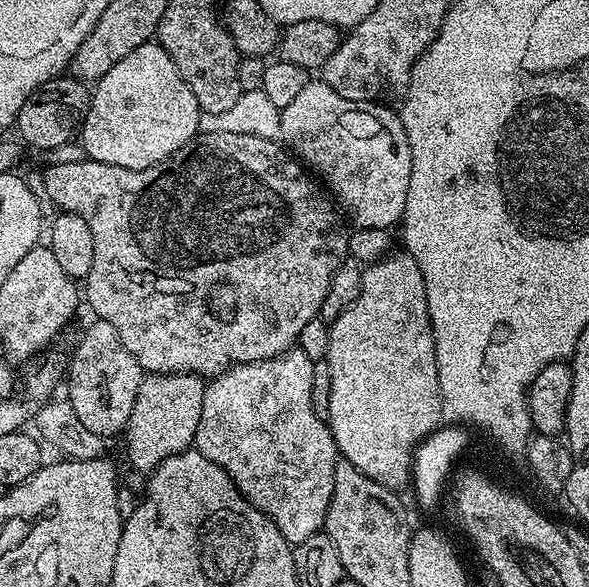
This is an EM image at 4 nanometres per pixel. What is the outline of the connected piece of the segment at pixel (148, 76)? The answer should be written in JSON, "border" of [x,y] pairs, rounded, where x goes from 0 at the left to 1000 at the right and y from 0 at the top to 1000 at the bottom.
{"border":[[[250,72],[204,99],[158,145],[136,240],[154,273],[238,290],[278,276],[278,269],[299,262],[306,249],[338,230],[338,193],[333,160],[319,153],[319,140],[312,140],[299,106],[292,106],[273,75]]]}

